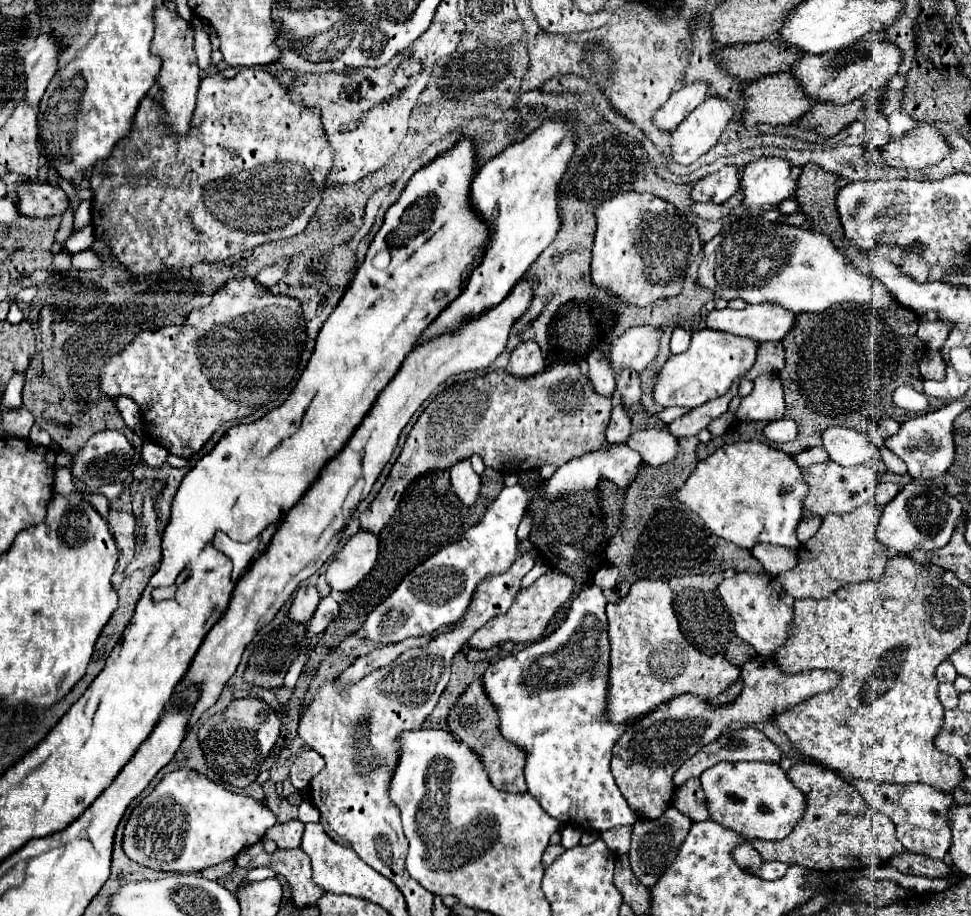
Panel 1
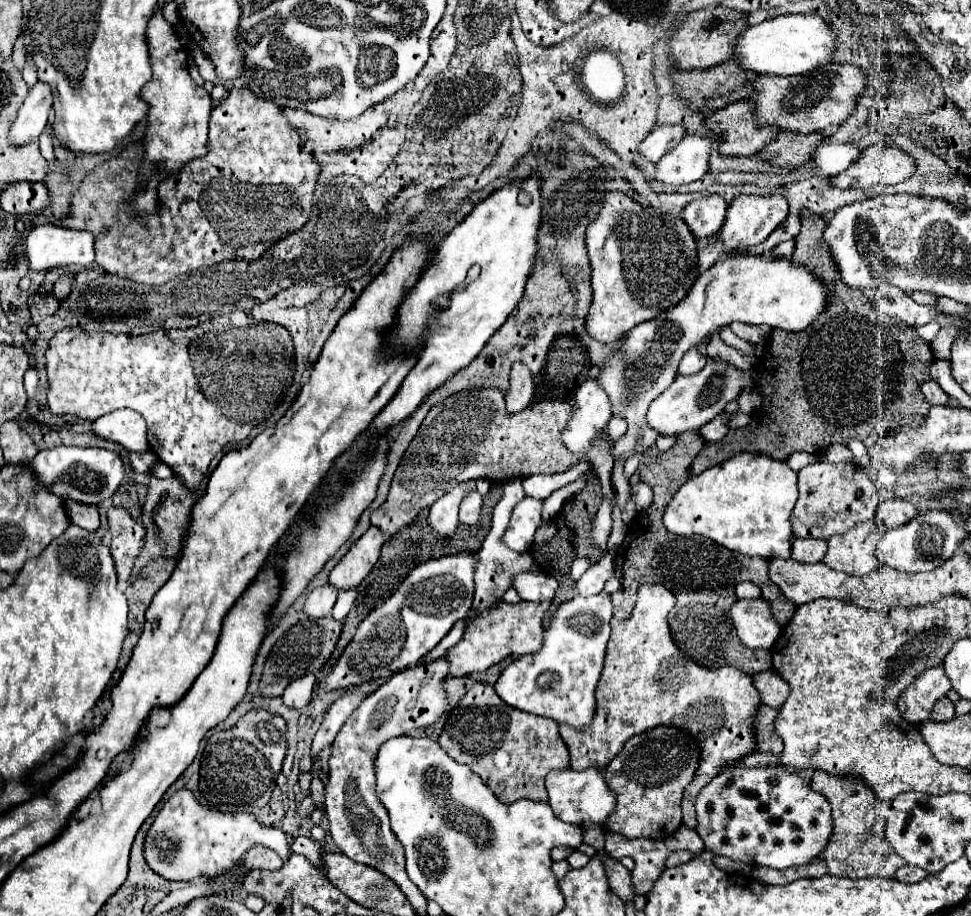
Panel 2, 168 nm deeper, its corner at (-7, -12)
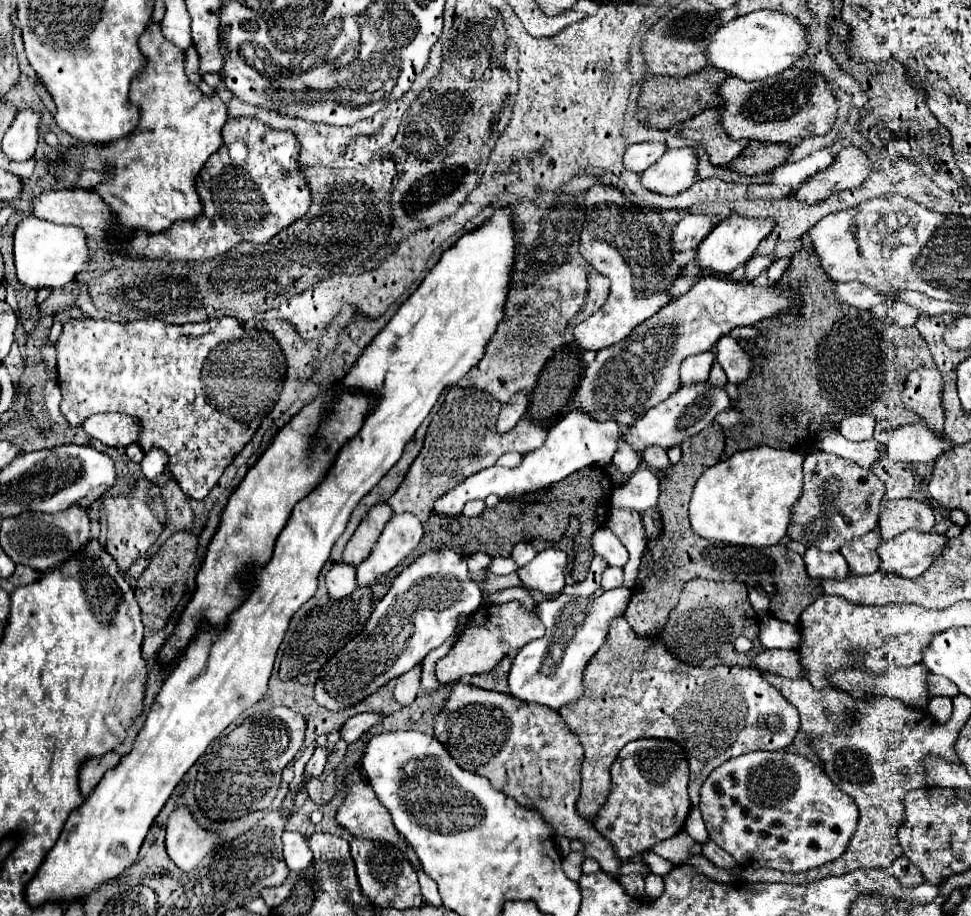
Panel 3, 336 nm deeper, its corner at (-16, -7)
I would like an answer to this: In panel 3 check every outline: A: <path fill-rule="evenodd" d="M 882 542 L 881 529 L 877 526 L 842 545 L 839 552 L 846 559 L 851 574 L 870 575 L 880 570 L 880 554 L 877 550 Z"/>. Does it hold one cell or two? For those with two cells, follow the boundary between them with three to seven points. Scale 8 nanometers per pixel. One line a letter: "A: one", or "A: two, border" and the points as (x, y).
A: one

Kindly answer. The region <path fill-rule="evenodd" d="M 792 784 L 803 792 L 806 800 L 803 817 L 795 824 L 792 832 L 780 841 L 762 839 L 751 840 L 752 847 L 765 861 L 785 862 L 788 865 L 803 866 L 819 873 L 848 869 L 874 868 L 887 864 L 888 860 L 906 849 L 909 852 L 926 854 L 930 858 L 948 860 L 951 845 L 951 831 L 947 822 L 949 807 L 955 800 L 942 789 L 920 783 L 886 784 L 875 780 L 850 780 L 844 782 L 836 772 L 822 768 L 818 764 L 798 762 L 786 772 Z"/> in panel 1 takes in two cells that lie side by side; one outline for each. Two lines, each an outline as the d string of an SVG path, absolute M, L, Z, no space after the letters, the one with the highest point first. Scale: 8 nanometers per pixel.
M807 759L794 764L786 774L803 792L806 806L803 817L783 840L751 840L752 847L765 861L778 860L825 873L878 867L887 864L893 854L903 849L892 819L873 810L856 788L844 782L836 772L818 764L808 764Z
M850 780L850 784L864 797L873 810L879 810L881 814L892 819L896 826L896 837L903 845L903 849L913 853L926 854L934 859L948 860L947 853L951 845L951 831L947 822L947 813L949 807L955 805L955 800L947 792L920 783L900 785L875 782L875 780Z

